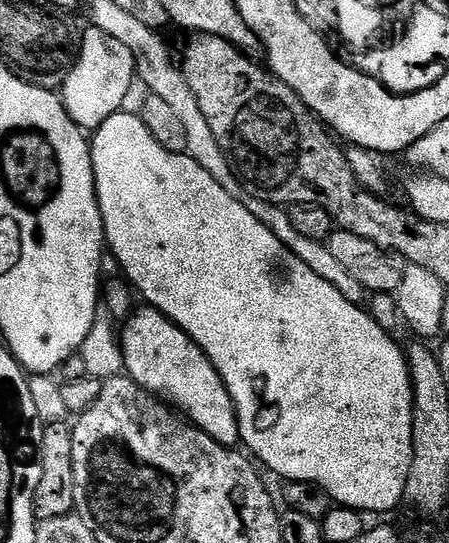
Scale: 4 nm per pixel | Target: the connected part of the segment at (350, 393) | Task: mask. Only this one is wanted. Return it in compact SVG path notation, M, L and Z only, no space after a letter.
M89 26L83 32L80 53L75 56L72 71L64 78L62 88L62 102L68 110L68 116L81 129L101 126L96 136L90 139L92 168L96 178L100 216L104 219L104 238L111 254L120 262L121 272L138 292L139 298L140 295L144 298L141 300L147 306L156 308L166 318L175 321L204 350L206 357L210 357L236 406L243 446L261 464L264 462L270 470L277 471L281 480L318 485L331 497L333 504L341 507L352 507L355 511L365 513L394 510L400 499L405 498L404 490L412 464L412 378L408 372L405 352L363 311L363 306L346 301L346 297L342 297L342 293L338 293L330 281L322 281L322 277L318 277L318 273L314 273L314 269L303 263L289 247L282 245L282 241L278 241L278 237L274 237L274 233L270 233L270 229L262 225L262 221L258 221L258 217L254 217L254 213L250 213L250 209L246 209L237 196L219 187L214 177L210 177L210 173L198 165L198 161L194 161L187 153L167 151L158 145L139 114L112 115L123 105L124 94L131 89L132 79L134 83L136 78L136 58L130 49L126 49L122 41L102 33L97 27Z

